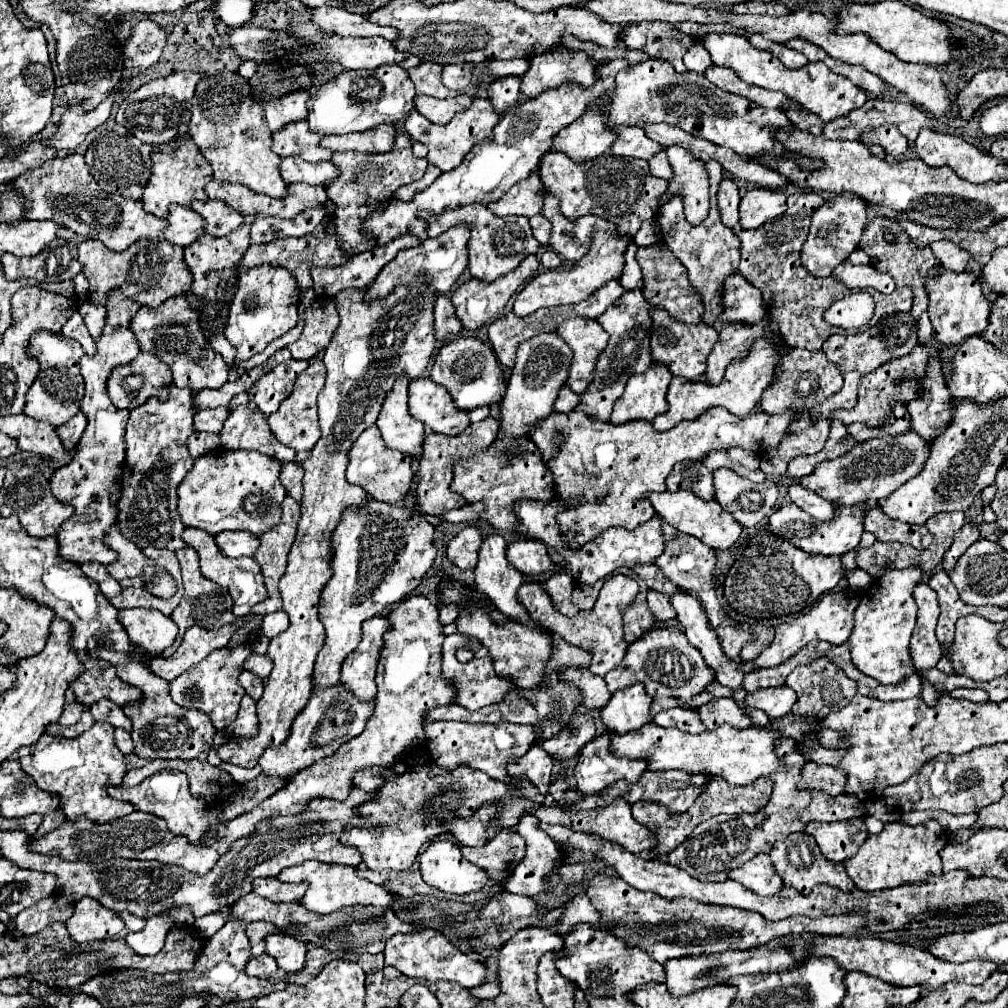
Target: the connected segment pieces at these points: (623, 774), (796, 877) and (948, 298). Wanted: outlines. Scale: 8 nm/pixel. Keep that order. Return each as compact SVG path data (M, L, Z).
M600 735L594 741L586 743L580 751L578 763L574 767L576 789L582 793L600 793L616 781L624 779L636 783L646 769L640 759L616 759L608 751L608 737Z
M792 833L792 835L786 837L784 841L778 841L778 843L772 847L772 851L770 851L770 859L772 859L772 863L774 863L776 873L782 877L784 885L786 885L786 887L794 887L794 889L800 891L802 895L808 895L808 893L812 891L812 887L818 885L818 883L826 883L826 885L838 887L838 889L842 889L842 891L852 891L852 889L854 889L852 879L848 877L844 865L824 859L824 855L820 853L820 849L818 849L814 837L808 835L808 833Z
M940 269L940 277L936 277L936 281L928 281L928 297L930 297L928 315L930 315L932 327L934 327L940 343L954 345L954 343L960 343L962 339L968 339L970 335L978 335L986 329L992 305L982 293L978 275L972 275L972 273L958 275L958 273L948 273L948 271Z

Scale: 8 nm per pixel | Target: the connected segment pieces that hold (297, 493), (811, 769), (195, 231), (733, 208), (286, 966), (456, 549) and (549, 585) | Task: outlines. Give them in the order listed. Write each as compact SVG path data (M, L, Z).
M282 463L282 471L280 471L280 481L284 485L284 489L288 491L288 495L294 501L302 501L302 467L294 465L294 463Z
M806 761L802 769L800 789L822 789L822 791L828 791L830 795L842 795L844 773L840 773L840 769L830 765L818 765L818 763Z
M172 205L168 215L168 227L164 229L164 239L180 247L188 247L206 233L206 221L192 209Z
M724 177L720 181L720 189L718 189L718 209L722 215L722 223L728 227L738 225L738 203L740 203L740 195L738 195L738 185L734 179Z
M268 935L266 953L272 955L286 973L298 973L306 965L306 943L296 941L290 935Z
M474 525L462 529L446 547L446 557L460 569L474 569L478 563L478 549L482 545L482 531Z
M558 571L554 575L550 575L548 581L542 583L544 591L552 597L552 601L556 603L556 607L564 613L564 615L576 615L578 611L574 609L572 601L570 601L570 593L572 593L572 577L566 571Z

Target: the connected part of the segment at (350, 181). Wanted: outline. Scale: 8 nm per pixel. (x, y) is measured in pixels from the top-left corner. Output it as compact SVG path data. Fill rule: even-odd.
M400 133L396 137L396 145L388 153L334 153L332 163L340 169L340 181L332 181L332 185L326 185L328 197L336 203L336 229L340 231L340 243L344 245L344 251L348 253L360 253L374 247L374 241L364 241L360 235L360 221L372 213L372 209L380 209L388 205L390 195L416 179L420 179L428 167L426 159L418 159L412 153L412 141L408 135Z

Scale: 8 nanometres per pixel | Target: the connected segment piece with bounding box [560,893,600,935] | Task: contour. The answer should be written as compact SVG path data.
M580 893L580 895L574 895L570 897L566 903L566 913L564 913L564 921L560 923L560 933L568 933L572 929L572 925L576 923L590 923L592 927L598 927L598 913L596 913L596 907L592 905L592 901L588 901L588 895L586 893Z

